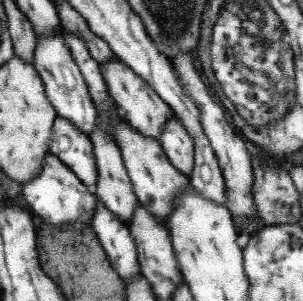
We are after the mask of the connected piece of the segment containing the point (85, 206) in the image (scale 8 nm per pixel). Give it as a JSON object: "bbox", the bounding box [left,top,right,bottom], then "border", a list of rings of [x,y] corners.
{"bbox":[24,154,98,227],"border":[[[48,154],[42,170],[24,187],[24,201],[34,211],[38,222],[60,227],[62,224],[78,226],[94,225],[94,214],[98,206],[95,190],[90,189],[83,181],[64,164],[56,155]]]}

